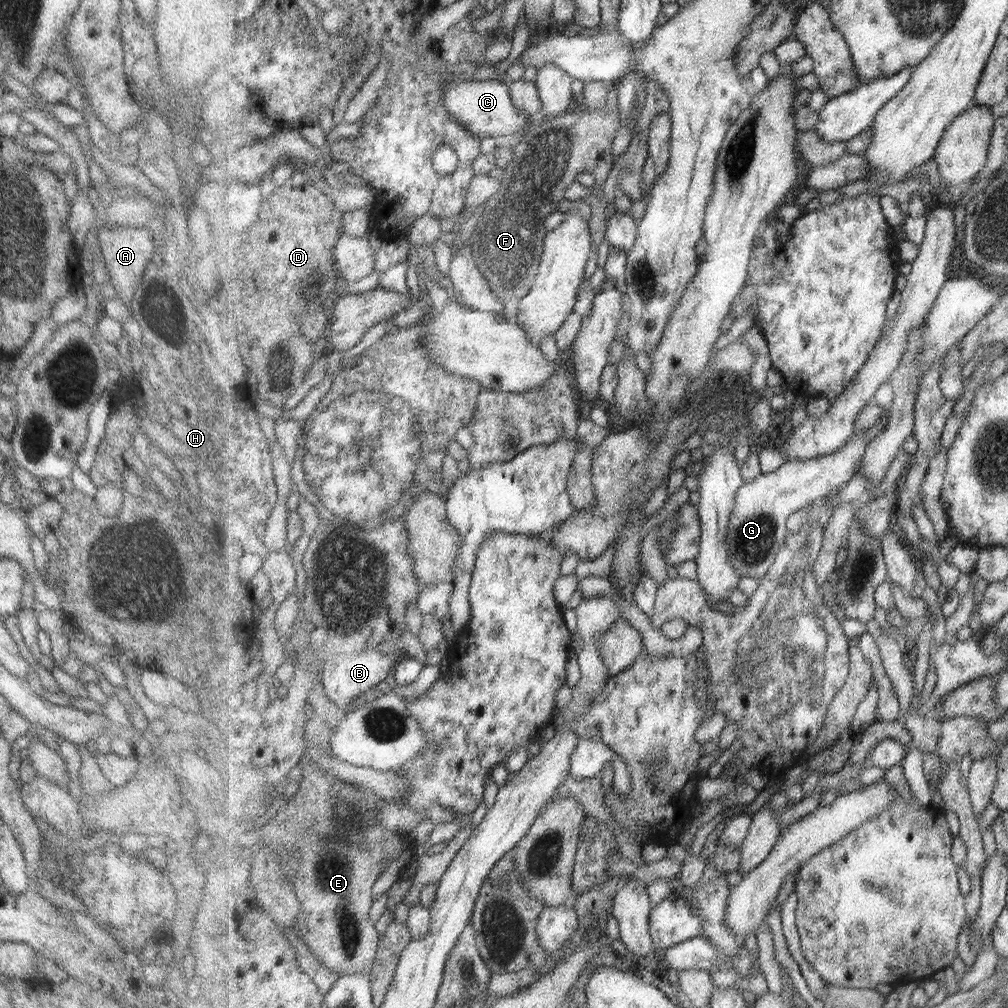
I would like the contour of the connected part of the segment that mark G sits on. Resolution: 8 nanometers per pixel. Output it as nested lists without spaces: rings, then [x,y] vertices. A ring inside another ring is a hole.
[[[857,429],[852,437],[837,452],[829,456],[815,457],[802,461],[787,461],[781,468],[771,474],[760,474],[751,482],[746,482],[740,489],[736,498],[735,508],[733,509],[730,522],[730,535],[728,536],[729,554],[732,556],[736,571],[741,576],[751,576],[761,580],[771,565],[776,561],[775,557],[779,554],[781,546],[786,543],[788,518],[800,509],[805,509],[815,500],[820,500],[823,496],[845,488],[848,482],[857,474],[858,464],[864,458],[868,444],[870,443],[863,436],[867,434],[867,429]]]

